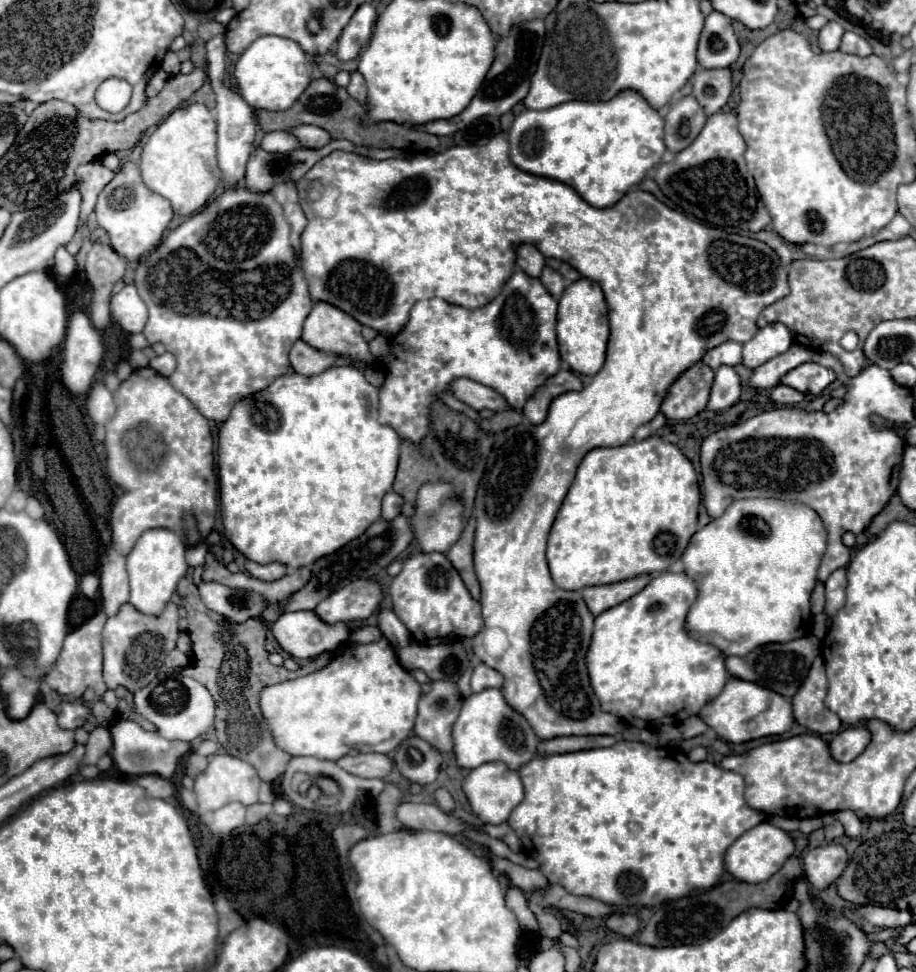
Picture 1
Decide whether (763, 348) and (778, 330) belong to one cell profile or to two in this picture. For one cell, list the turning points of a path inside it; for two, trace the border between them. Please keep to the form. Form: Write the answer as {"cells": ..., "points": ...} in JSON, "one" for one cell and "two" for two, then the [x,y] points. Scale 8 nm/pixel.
{"cells":"one","points":[[768,341]]}

